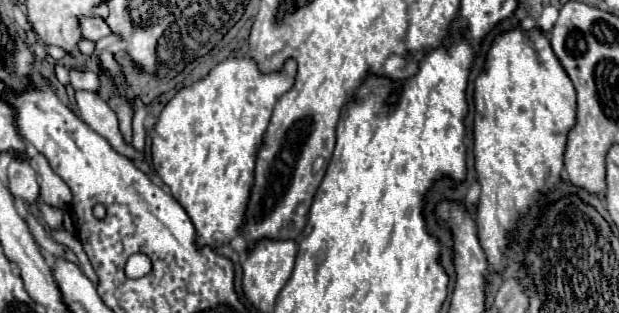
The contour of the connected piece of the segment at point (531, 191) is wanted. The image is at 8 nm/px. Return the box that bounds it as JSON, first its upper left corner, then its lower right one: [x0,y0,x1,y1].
[475,25,575,271]

